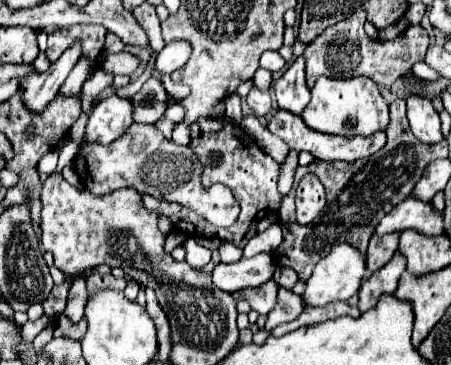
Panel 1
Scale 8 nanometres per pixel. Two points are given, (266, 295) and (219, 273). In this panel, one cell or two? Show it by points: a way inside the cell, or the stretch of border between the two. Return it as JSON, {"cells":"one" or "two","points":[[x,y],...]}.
{"cells":"two","points":[[232,294],[234,293],[234,291],[237,290],[261,287],[262,285],[264,285],[265,282],[275,279]]}

